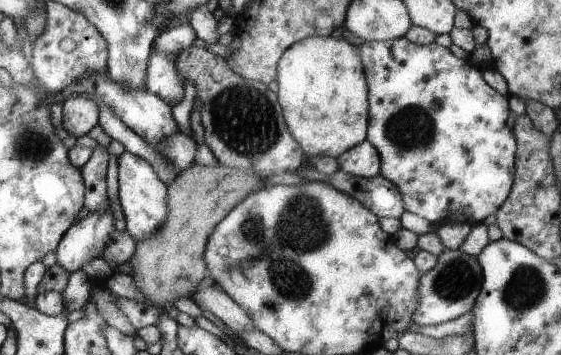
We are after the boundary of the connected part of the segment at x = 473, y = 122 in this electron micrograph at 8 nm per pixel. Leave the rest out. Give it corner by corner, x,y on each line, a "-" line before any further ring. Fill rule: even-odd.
396,37
380,42
363,41
358,47
360,63
363,65
364,79
367,81
367,138
371,145
374,145
379,152
380,175
388,179
398,189
403,203
403,209
410,211
413,215
422,217
429,224
440,227
446,223
468,223
470,225
483,222
484,218
493,215
498,207
503,206
504,199
511,192
512,177
515,175
515,137
512,131
506,127
508,117
508,103
506,97
496,93
486,85
480,71
470,65
470,60
456,59
446,47
431,42
425,45
410,43
406,37

